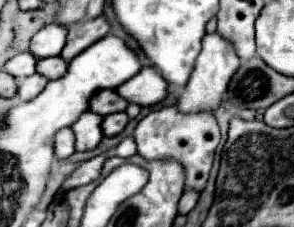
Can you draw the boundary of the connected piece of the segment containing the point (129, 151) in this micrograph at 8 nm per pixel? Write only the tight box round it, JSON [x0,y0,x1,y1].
[111,136,135,158]

